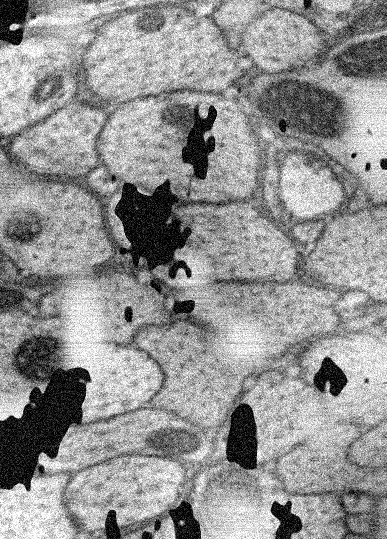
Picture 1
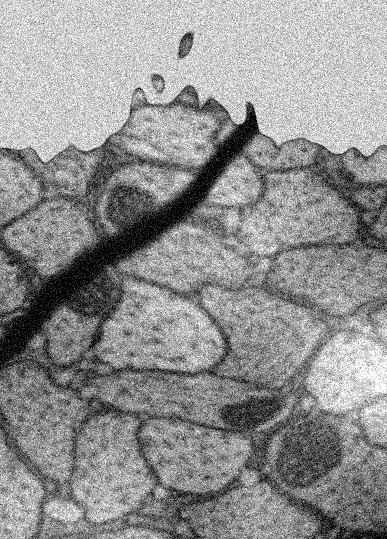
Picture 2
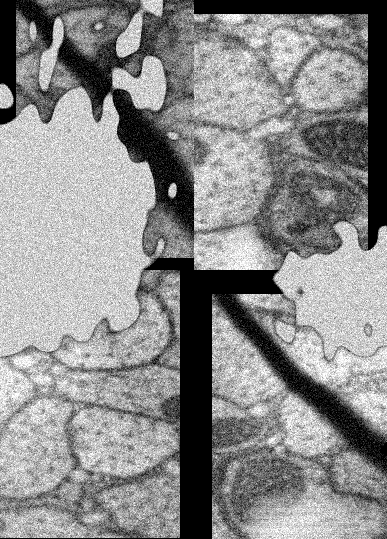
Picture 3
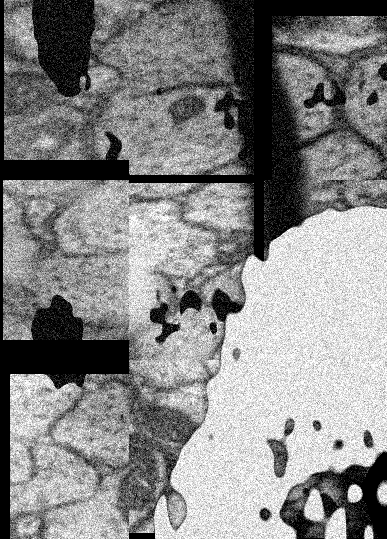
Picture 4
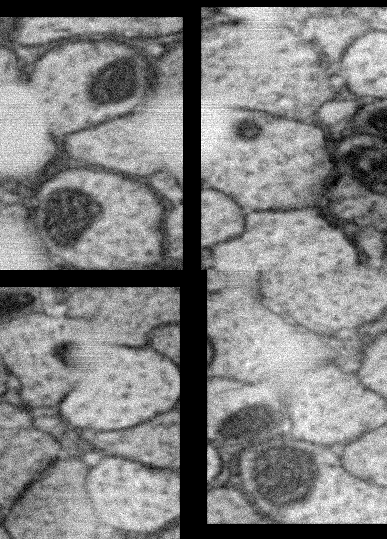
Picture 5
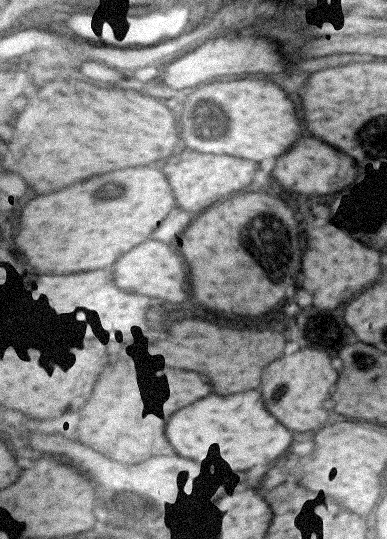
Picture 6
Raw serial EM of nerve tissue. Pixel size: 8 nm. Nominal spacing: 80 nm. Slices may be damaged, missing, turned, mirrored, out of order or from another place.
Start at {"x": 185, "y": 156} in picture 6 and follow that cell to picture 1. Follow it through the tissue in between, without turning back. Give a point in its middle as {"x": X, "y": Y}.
{"x": 68, "y": 140}

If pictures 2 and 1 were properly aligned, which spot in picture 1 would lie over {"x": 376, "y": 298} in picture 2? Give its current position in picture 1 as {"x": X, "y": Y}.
{"x": 310, "y": 337}

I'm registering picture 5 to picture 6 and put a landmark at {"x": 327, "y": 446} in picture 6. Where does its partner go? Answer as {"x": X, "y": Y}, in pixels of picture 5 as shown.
{"x": 27, "y": 427}

